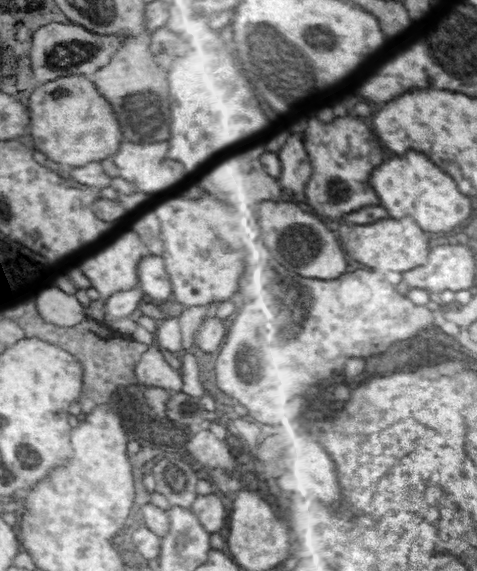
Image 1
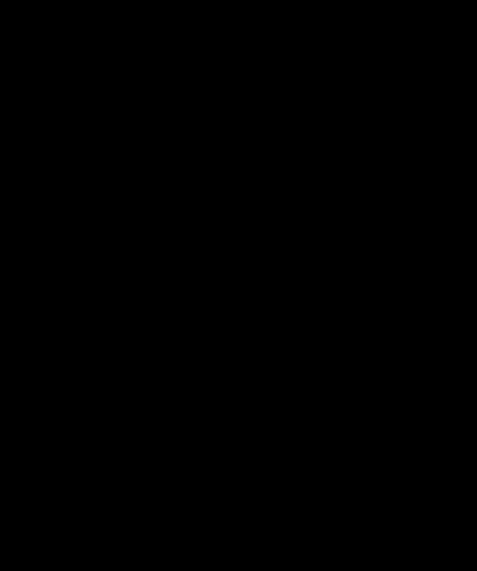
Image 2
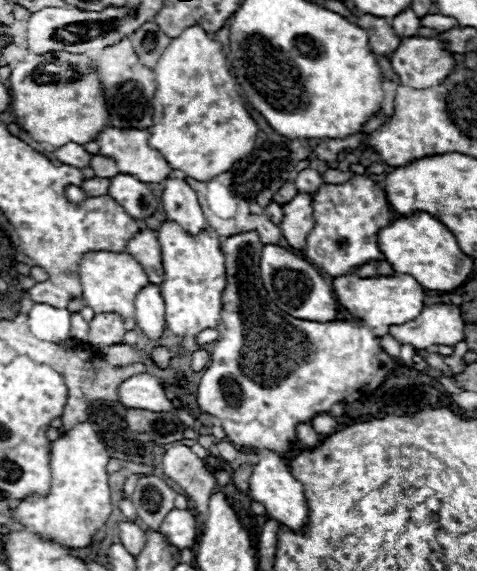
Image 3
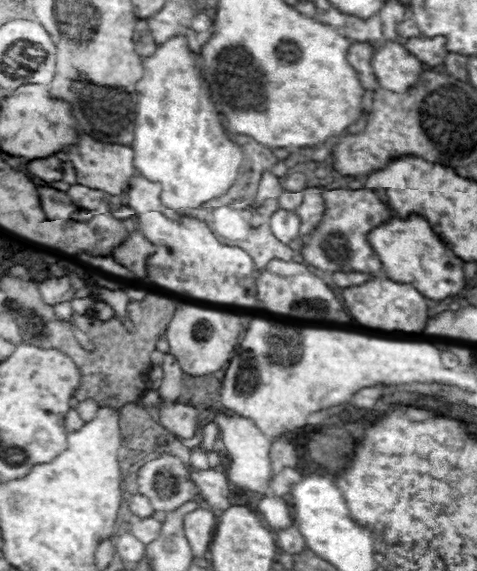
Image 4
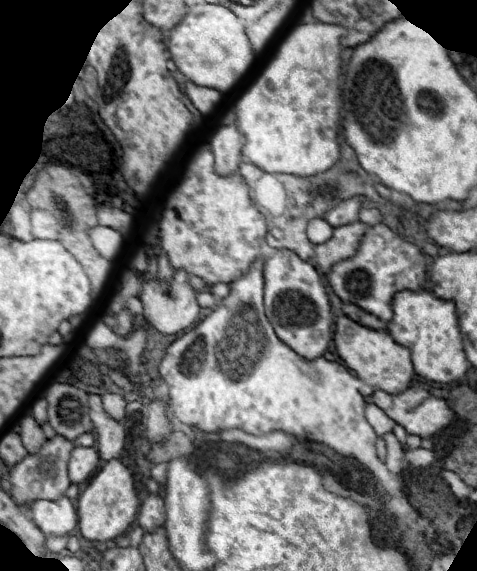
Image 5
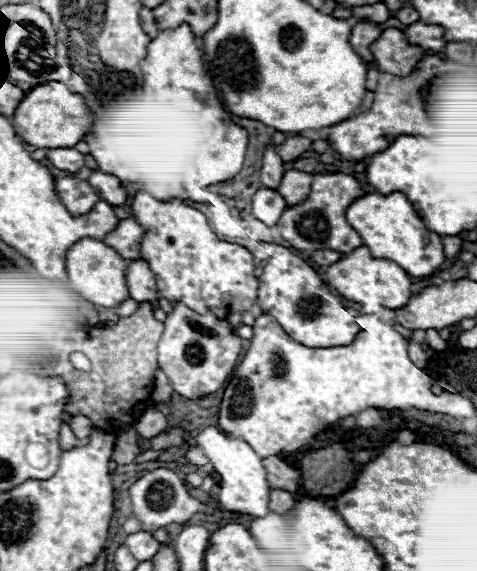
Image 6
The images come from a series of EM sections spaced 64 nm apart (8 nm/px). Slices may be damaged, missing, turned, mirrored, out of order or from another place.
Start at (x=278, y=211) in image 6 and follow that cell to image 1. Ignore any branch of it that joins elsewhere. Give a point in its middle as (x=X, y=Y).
(x=271, y=163)

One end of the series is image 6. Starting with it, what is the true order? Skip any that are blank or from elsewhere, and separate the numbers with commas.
6, 4, 5, 1, 3

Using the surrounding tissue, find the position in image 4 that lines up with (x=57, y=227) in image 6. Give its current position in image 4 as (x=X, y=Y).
(x=57, y=237)

